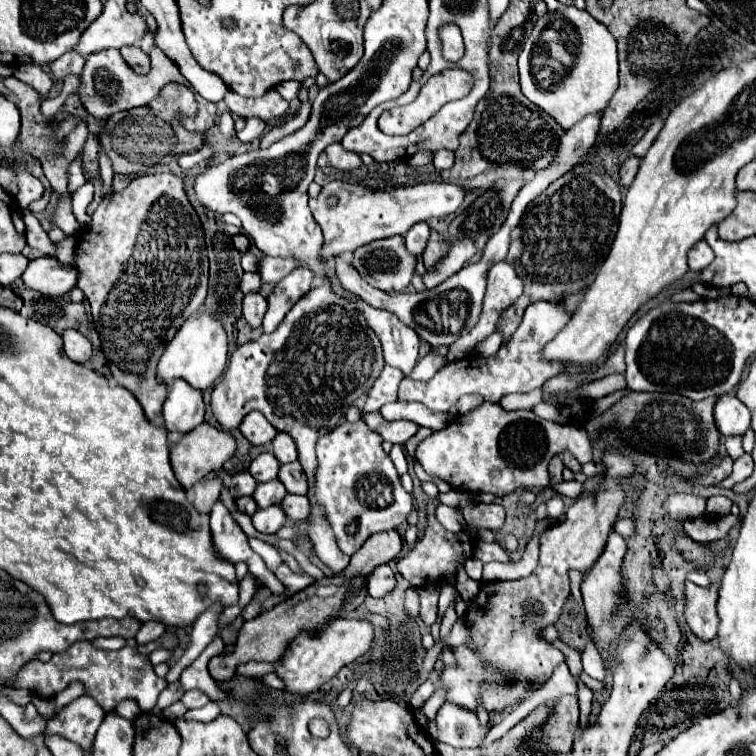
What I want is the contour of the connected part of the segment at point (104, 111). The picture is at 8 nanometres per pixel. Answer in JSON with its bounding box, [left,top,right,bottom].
[79,48,192,120]

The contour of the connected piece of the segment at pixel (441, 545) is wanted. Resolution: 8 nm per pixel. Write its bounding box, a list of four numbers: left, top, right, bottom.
[397,504,473,586]

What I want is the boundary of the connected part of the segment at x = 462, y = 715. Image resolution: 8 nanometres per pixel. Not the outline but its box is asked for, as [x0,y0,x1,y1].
[435,702,487,748]

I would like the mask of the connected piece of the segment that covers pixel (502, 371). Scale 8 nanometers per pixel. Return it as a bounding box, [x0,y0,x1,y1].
[399,302,569,412]

